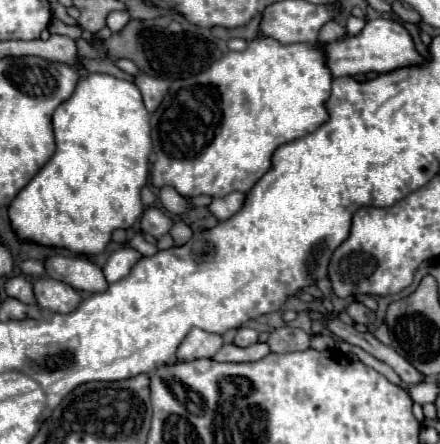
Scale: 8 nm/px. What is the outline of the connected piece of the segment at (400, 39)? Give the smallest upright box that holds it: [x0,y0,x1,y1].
[324,17,424,77]

